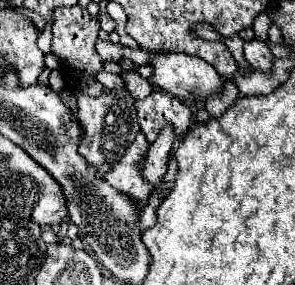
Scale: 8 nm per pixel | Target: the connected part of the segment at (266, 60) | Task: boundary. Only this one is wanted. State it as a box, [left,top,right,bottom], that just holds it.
[243,38,273,72]

